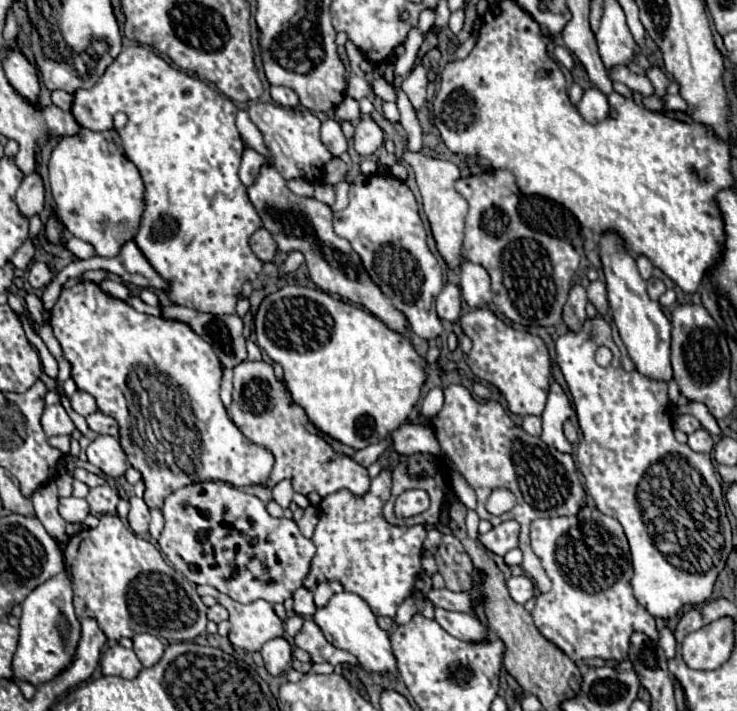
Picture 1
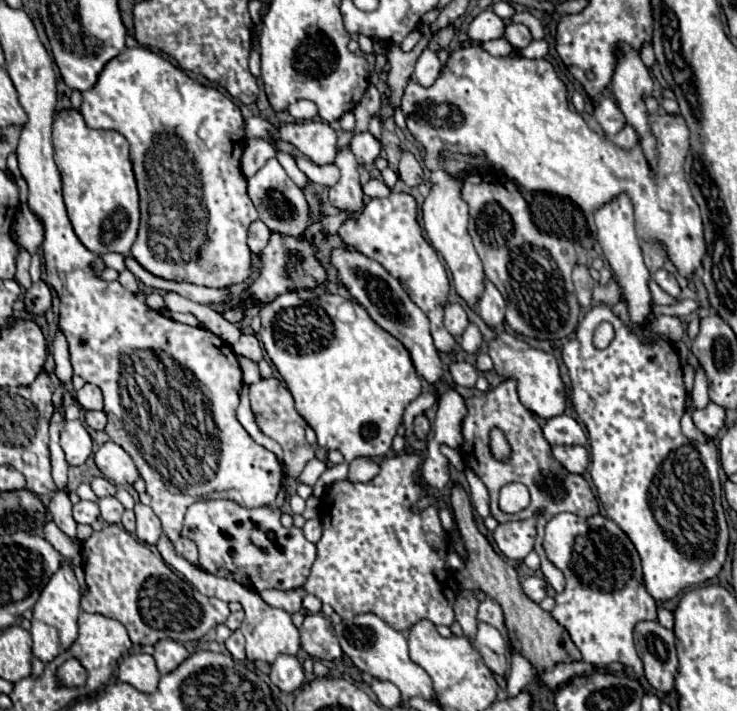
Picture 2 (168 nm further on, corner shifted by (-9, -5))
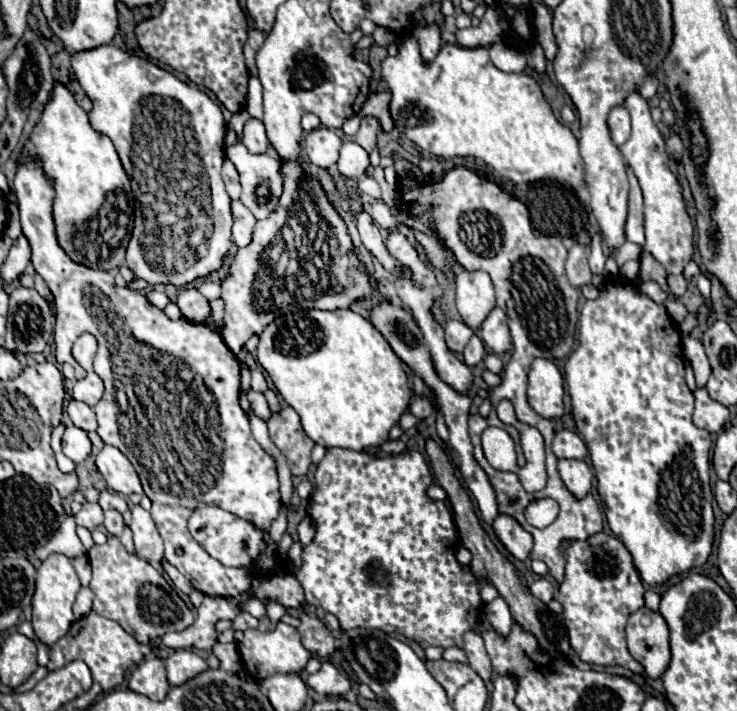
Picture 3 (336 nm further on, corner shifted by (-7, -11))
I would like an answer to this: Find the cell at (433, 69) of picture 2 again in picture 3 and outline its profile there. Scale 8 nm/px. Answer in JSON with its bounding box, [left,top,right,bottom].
[413,26,441,64]

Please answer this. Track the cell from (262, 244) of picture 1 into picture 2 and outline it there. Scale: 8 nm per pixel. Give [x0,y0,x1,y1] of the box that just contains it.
[247,220,269,254]

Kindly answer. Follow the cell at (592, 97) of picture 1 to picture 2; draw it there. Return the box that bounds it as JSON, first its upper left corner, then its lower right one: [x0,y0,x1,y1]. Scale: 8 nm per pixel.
[593,96,625,136]

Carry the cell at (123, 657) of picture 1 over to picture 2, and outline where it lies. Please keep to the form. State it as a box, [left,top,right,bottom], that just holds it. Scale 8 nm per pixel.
[119,654,159,692]

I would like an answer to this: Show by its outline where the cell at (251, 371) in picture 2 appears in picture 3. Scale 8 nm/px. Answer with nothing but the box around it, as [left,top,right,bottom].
[247,388,271,420]

